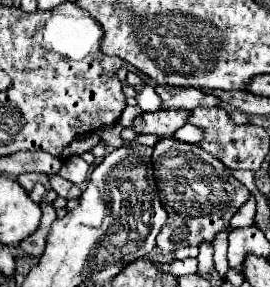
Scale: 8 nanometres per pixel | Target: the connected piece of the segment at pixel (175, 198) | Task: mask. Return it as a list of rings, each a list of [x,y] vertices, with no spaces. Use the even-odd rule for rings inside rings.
[[[172,137],[156,143],[152,167],[160,201],[168,213],[168,221],[156,237],[156,245],[162,251],[174,251],[186,245],[212,243],[220,231],[226,231],[230,227],[232,215],[250,197],[250,191],[230,175],[230,169],[224,163],[208,155],[198,145],[182,143]]]

